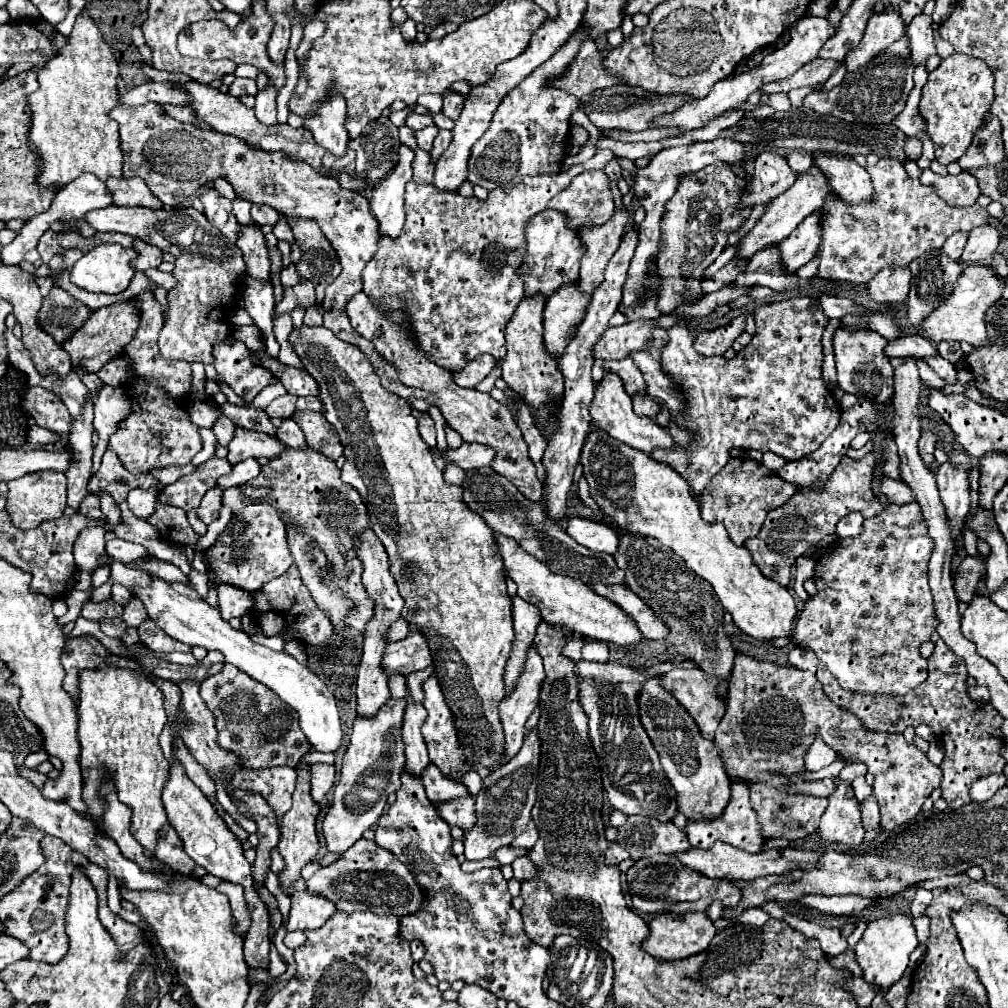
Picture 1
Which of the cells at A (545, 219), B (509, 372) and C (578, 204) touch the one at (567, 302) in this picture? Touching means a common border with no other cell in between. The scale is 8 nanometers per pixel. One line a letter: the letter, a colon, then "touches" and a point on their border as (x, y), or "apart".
A: touches (560, 288)
B: touches (543, 333)
C: apart

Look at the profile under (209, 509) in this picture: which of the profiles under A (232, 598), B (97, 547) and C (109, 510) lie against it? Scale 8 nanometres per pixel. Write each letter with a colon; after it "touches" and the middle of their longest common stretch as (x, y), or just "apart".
A: apart
B: apart
C: apart

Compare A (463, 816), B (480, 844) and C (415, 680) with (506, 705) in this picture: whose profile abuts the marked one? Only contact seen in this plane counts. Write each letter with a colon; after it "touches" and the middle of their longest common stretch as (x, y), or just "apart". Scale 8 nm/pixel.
A: apart
B: touches (516, 754)
C: apart

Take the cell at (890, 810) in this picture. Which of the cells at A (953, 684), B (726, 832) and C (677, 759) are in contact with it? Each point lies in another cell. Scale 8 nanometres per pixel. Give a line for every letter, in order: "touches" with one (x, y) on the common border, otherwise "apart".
A: touches (841, 707)
B: touches (755, 811)
C: touches (721, 757)

